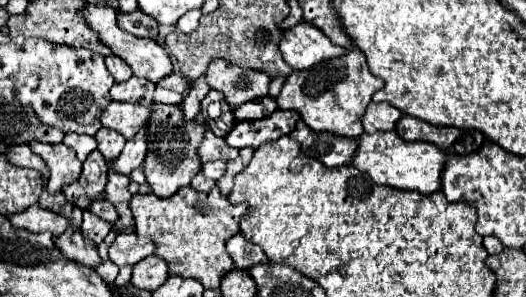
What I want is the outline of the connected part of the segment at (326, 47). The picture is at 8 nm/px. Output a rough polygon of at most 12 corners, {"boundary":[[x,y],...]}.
{"boundary":[[307,21],[279,41],[293,69],[309,69],[345,51]]}

